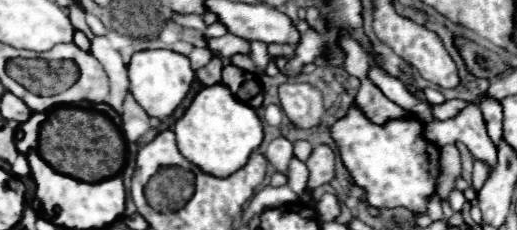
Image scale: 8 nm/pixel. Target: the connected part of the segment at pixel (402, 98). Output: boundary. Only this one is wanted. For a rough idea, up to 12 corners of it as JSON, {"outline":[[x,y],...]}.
{"outline":[[369,63],[367,77],[381,93],[411,111],[415,97],[401,79]]}

